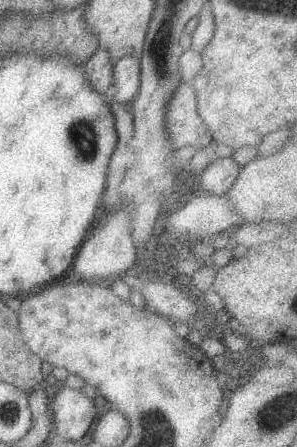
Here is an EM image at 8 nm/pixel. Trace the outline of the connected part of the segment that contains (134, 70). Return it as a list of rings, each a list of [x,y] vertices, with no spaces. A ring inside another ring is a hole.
[[[123,56],[112,66],[113,100],[119,104],[131,104],[139,90],[140,58]]]

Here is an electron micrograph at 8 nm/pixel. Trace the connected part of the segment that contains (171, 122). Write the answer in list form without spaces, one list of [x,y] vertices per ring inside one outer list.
[[[184,81],[167,102],[165,128],[175,152],[183,146],[191,146],[195,151],[213,146],[211,134],[195,110],[193,89]]]

